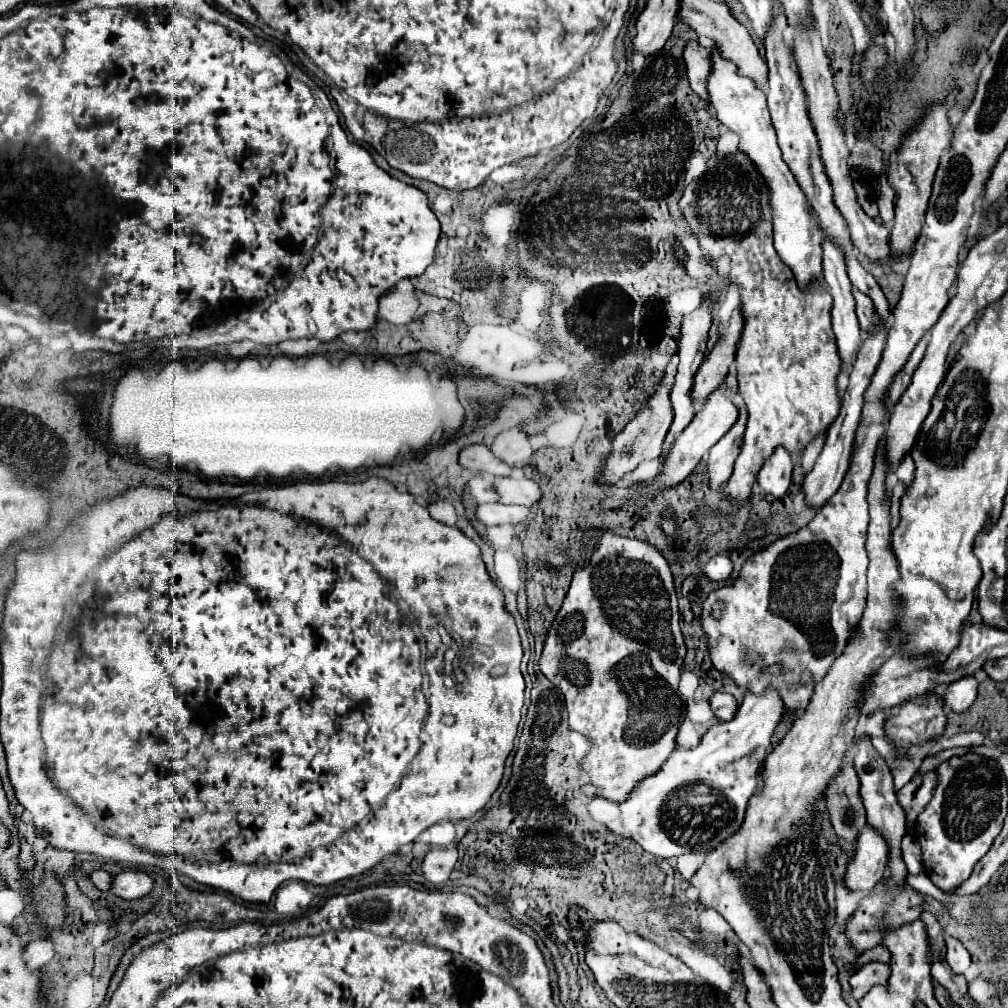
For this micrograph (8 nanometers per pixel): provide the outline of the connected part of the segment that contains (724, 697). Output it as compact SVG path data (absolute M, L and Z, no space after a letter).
M715 693L711 699L711 709L721 721L731 721L737 713L737 699L729 693Z

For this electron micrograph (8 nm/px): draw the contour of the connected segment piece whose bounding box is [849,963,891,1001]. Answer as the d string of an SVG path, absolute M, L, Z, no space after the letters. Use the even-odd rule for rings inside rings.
M867 963L863 965L851 979L851 987L853 987L853 997L859 1001L861 997L865 997L865 993L873 987L873 985L887 985L889 975L891 975L891 967L889 963Z

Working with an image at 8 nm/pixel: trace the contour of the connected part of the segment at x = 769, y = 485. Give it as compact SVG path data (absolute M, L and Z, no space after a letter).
M779 447L759 471L757 483L759 483L761 491L773 495L775 499L783 497L789 487L789 481L791 481L791 469L793 469L791 455L787 455L787 451L783 451L783 447Z

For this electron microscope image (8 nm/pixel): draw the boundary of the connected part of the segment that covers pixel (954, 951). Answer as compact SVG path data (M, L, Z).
M945 937L945 945L947 945L947 963L951 965L951 969L955 973L965 973L967 967L971 965L971 957L969 957L969 951L961 945L959 939L955 937Z

